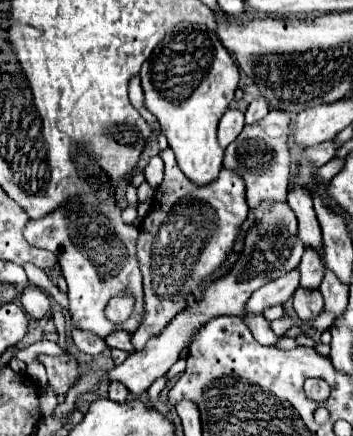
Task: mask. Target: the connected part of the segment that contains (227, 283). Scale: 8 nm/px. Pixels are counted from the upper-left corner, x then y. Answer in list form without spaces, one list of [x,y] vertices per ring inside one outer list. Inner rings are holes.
[[[265,202],[263,206],[257,206],[253,208],[253,216],[255,216],[255,224],[247,230],[245,234],[245,244],[243,244],[243,250],[235,262],[235,266],[225,274],[221,276],[219,280],[211,282],[207,288],[203,288],[201,292],[201,298],[195,302],[195,306],[187,306],[183,308],[167,326],[163,332],[159,332],[157,336],[153,336],[143,350],[137,350],[133,352],[123,364],[115,366],[113,370],[109,372],[103,372],[103,370],[95,370],[95,372],[89,372],[87,376],[81,376],[77,380],[75,386],[71,386],[71,390],[67,392],[67,398],[63,404],[59,404],[53,412],[53,416],[61,416],[61,414],[69,414],[75,406],[75,398],[83,392],[89,392],[93,390],[97,384],[103,382],[103,378],[107,382],[121,382],[129,388],[131,394],[135,396],[141,396],[157,378],[161,378],[163,374],[167,374],[167,370],[179,360],[179,354],[183,348],[187,348],[193,338],[197,336],[197,332],[213,318],[217,316],[239,316],[243,318],[243,322],[249,326],[253,338],[259,342],[259,344],[265,344],[265,346],[275,346],[277,342],[277,336],[273,334],[273,330],[269,328],[269,322],[265,320],[265,316],[261,314],[249,314],[245,310],[247,306],[247,300],[249,296],[259,290],[263,284],[287,274],[289,270],[297,268],[299,262],[301,262],[301,256],[303,256],[303,242],[299,240],[297,236],[297,216],[293,210],[289,210],[289,204],[287,202]]]

